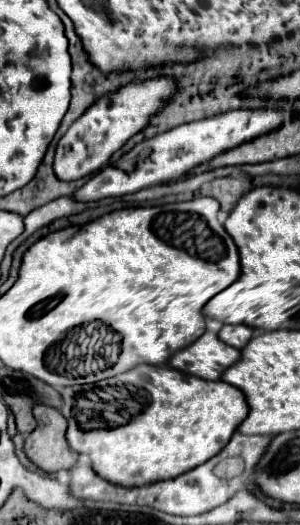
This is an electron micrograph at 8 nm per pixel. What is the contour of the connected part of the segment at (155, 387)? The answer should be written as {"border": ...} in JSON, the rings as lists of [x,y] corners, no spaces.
{"border":[[[137,365],[127,373],[103,379],[95,385],[63,387],[59,393],[63,395],[61,413],[69,423],[67,441],[71,449],[89,455],[97,475],[125,487],[179,477],[187,469],[201,465],[227,445],[249,413],[245,395],[237,387],[223,381],[203,381],[201,377],[179,373],[169,365]]]}

